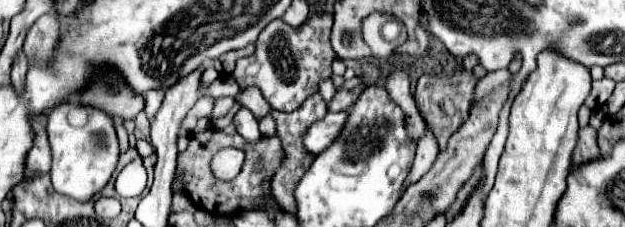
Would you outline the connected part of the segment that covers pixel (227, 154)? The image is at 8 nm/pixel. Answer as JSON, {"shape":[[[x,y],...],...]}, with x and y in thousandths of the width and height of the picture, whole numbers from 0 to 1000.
{"shape":[[[360,652],[338,705],[338,753],[346,784],[368,793],[378,780],[390,722],[392,670],[378,652]]]}

